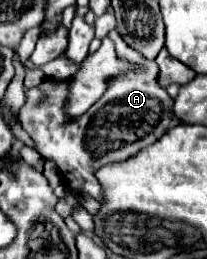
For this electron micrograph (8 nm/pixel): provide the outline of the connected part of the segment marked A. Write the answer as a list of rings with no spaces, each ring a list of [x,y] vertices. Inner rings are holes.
[[[111,30],[107,34],[115,42],[115,50],[119,52],[121,60],[133,62],[143,66],[143,72],[123,72],[125,76],[115,76],[115,80],[109,80],[107,92],[73,124],[65,124],[63,116],[63,104],[67,98],[67,82],[51,84],[43,82],[37,88],[27,90],[27,104],[19,112],[19,120],[34,141],[41,156],[51,158],[69,192],[75,196],[89,194],[99,204],[103,202],[103,188],[99,180],[95,178],[97,168],[111,164],[111,162],[123,162],[143,148],[155,144],[167,130],[175,128],[179,120],[173,116],[173,100],[169,94],[157,84],[157,64],[151,60],[145,60],[135,50],[131,50],[117,30]],[[47,96],[45,102],[41,98]]]

